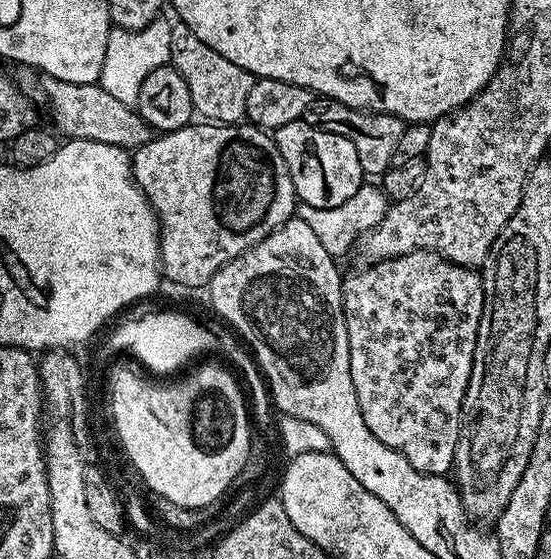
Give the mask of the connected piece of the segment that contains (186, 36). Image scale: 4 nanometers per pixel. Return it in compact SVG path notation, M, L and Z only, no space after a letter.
M172 22L169 33L169 49L171 50L170 66L185 77L185 85L189 85L189 97L195 106L195 115L212 123L238 124L245 116L245 101L249 98L249 89L253 89L256 76L241 69L241 65L233 65L226 57L221 57L201 37L189 29L189 25Z

